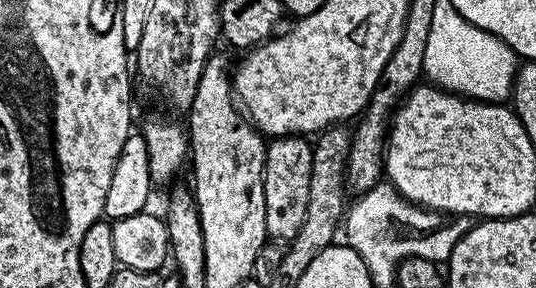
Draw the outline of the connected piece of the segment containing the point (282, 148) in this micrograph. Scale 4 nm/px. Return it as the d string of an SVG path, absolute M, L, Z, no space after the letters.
M304 137L274 138L265 147L265 233L273 240L292 240L307 216L307 192L311 192L312 145Z

